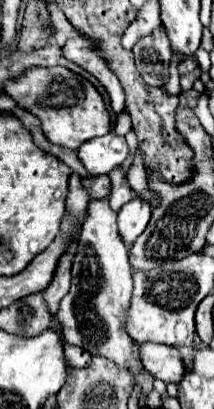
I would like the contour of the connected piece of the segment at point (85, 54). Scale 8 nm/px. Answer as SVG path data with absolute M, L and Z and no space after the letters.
M77 35L75 39L69 39L65 43L63 57L69 59L71 63L83 67L85 71L89 71L105 87L105 91L111 99L111 109L119 117L123 111L123 91L119 87L119 79L115 79L115 75L111 75L107 63L103 63L103 59L99 59L93 43L89 39Z

